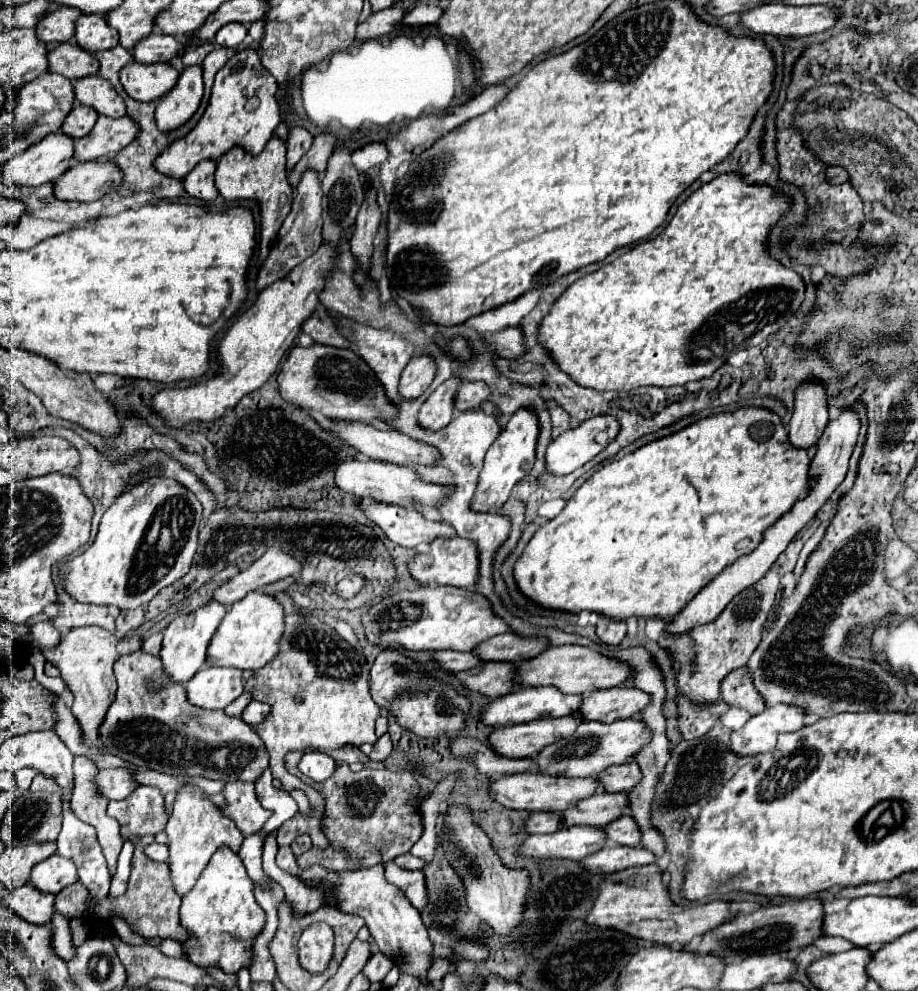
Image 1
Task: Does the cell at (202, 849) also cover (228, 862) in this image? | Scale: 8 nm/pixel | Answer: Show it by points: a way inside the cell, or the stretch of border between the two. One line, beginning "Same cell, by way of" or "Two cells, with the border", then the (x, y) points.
Two cells, with the border (182, 899), (193, 890), (203, 870), (207, 867), (209, 860), (219, 848), (227, 847), (230, 848), (230, 851), (238, 853)

